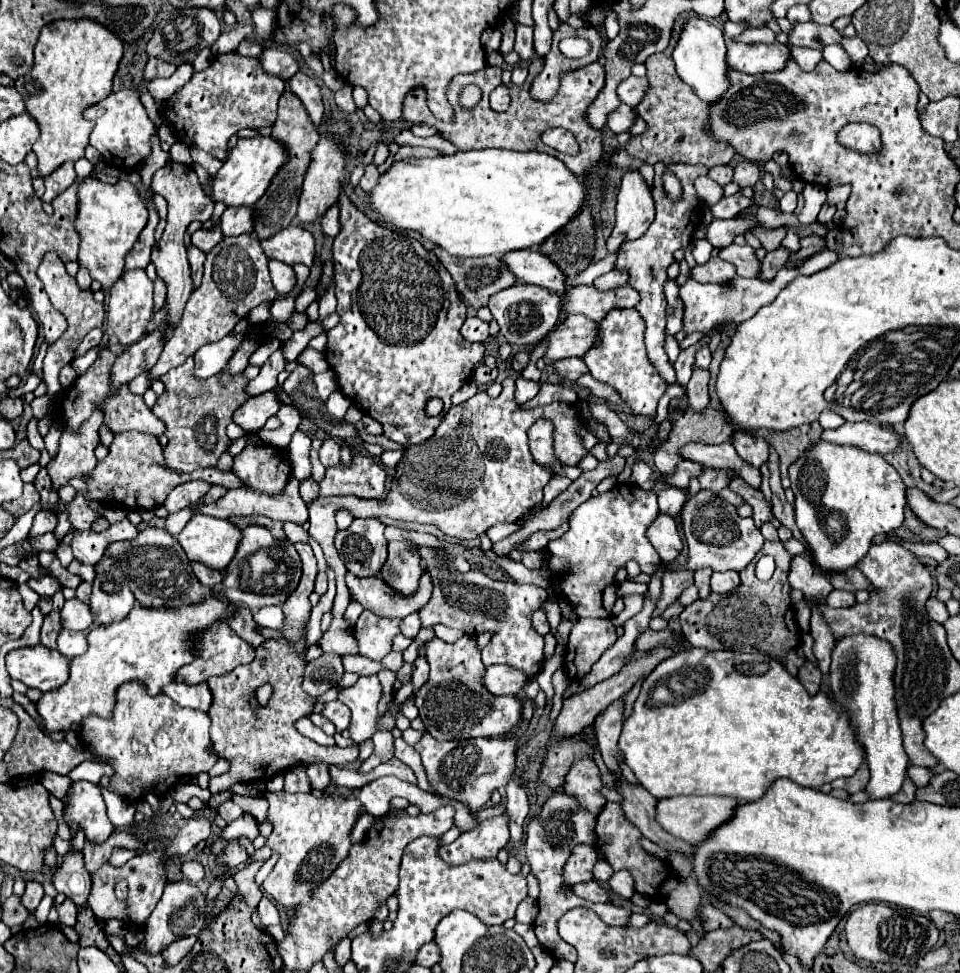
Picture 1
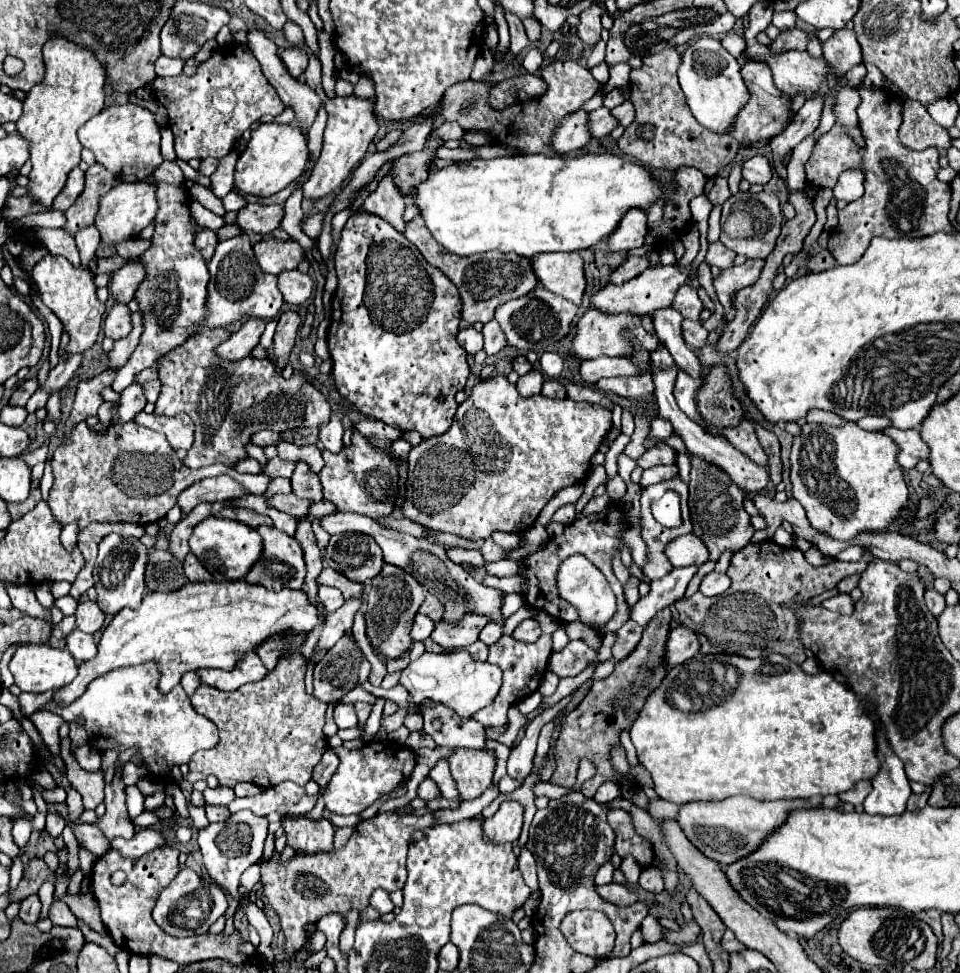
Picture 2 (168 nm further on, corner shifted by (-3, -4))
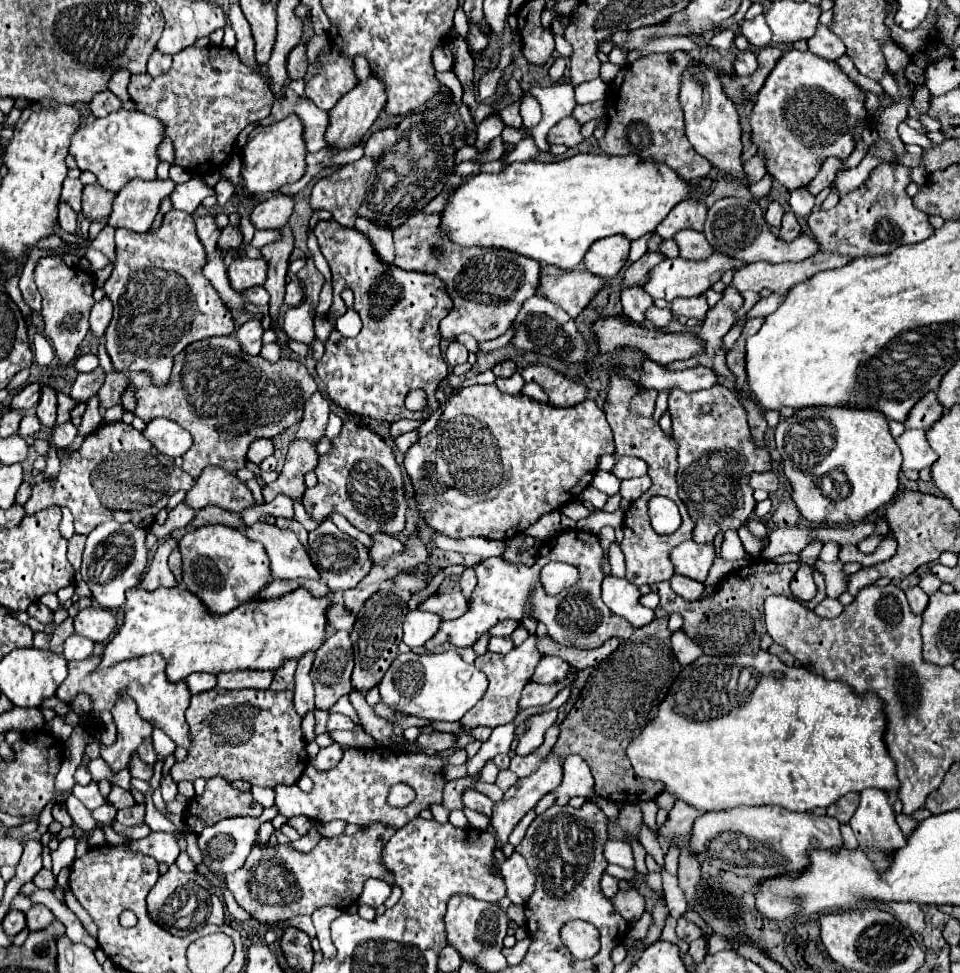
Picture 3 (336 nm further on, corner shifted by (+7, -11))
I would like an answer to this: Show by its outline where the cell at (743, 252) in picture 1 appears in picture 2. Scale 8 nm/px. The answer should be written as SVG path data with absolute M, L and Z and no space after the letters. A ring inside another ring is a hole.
M720 241L708 245L708 253L706 253L706 261L710 265L716 265L720 269L726 269L726 267L732 267L734 265L734 251L726 249Z

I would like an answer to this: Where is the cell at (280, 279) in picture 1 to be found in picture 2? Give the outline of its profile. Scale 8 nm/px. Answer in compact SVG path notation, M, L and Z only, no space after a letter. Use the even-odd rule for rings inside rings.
M282 271L278 275L278 289L284 295L284 301L290 305L300 305L312 295L314 281L300 271Z

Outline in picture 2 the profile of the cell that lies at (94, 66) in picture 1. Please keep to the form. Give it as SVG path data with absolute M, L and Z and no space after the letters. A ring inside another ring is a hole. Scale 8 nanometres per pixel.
M64 37L46 41L44 63L46 75L28 91L24 113L16 127L18 133L30 141L30 195L44 205L52 205L54 197L62 191L68 173L80 163L80 151L84 147L78 139L78 129L104 107L106 63L98 61L92 49Z

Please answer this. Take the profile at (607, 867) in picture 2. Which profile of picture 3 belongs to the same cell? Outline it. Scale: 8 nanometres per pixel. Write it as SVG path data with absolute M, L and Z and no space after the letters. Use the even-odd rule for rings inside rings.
M604 874L602 876L600 886L602 886L602 892L604 892L606 898L612 898L618 892L618 880L614 876L610 876L610 874Z

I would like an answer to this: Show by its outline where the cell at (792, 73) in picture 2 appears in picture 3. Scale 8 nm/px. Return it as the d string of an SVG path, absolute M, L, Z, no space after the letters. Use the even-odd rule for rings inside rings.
M788 50L778 60L752 110L752 140L766 154L768 172L788 190L808 186L830 156L844 160L854 150L854 128L866 118L866 94L832 60Z

